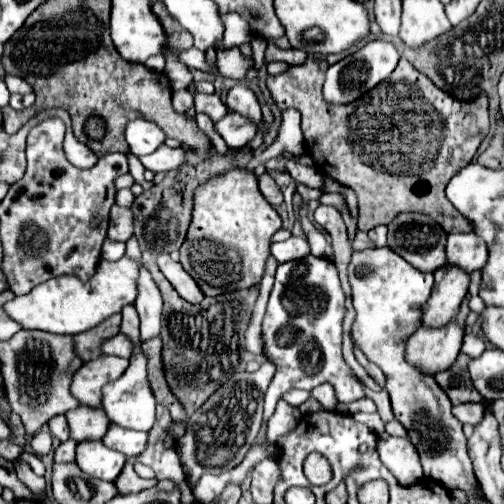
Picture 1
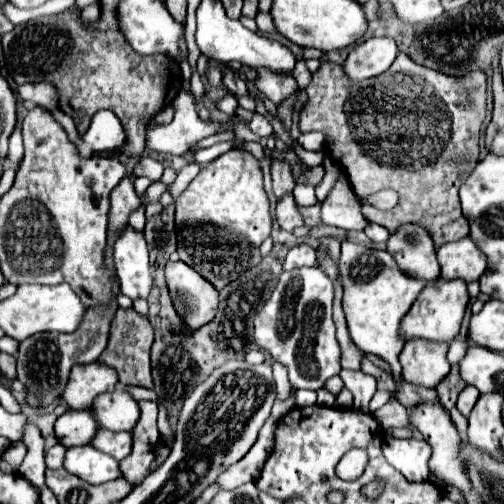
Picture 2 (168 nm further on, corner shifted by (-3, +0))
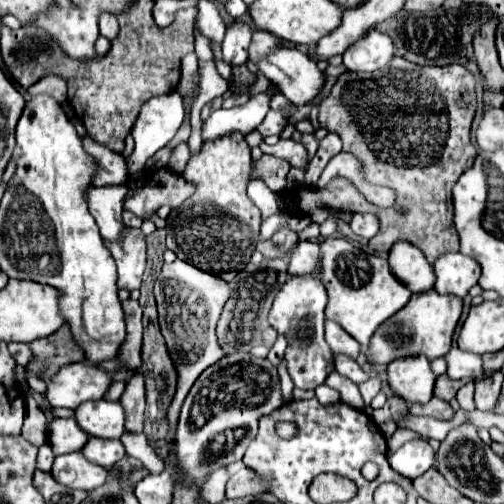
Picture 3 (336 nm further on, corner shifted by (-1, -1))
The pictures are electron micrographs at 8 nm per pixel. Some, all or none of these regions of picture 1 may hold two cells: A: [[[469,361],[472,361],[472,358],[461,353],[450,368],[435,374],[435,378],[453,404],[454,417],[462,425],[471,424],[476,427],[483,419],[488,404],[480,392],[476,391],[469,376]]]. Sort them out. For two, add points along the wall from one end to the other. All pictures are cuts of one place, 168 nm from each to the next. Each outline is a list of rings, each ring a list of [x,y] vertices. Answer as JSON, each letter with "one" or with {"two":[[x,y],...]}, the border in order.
{"A":{"two":[[486,403],[465,402],[453,406]]}}

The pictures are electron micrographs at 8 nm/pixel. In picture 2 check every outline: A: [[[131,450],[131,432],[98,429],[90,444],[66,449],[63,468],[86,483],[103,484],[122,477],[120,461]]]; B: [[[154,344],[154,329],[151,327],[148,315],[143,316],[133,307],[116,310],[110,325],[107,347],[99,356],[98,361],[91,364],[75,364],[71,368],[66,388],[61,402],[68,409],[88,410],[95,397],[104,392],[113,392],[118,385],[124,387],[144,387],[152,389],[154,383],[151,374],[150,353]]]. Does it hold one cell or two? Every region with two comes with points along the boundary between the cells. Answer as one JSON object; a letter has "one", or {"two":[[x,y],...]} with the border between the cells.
{"A":{"two":[[89,445],[105,451],[119,461]]},"B":{"two":[[98,361],[100,360],[109,365],[116,372],[119,383]]}}

